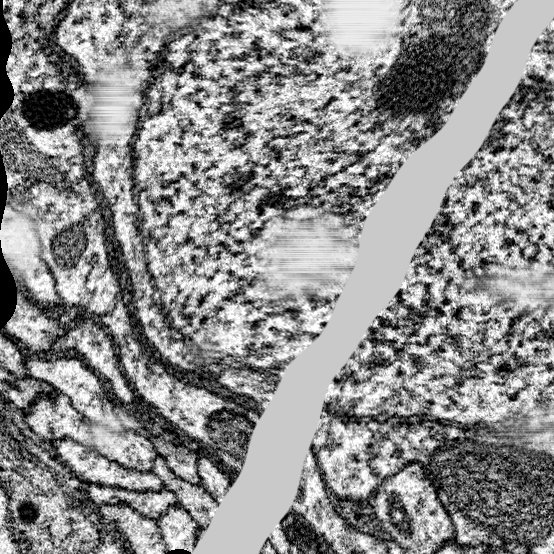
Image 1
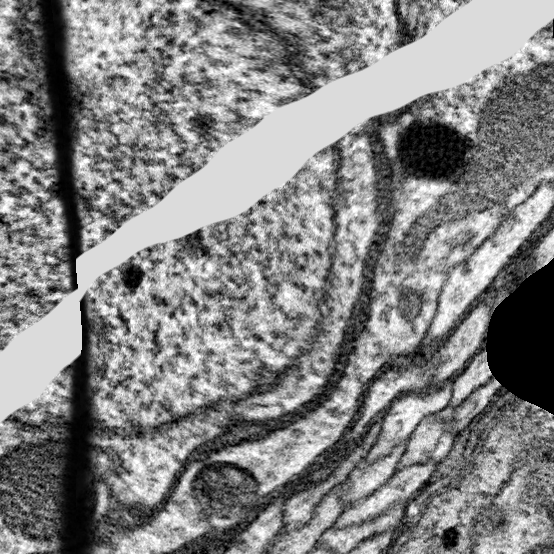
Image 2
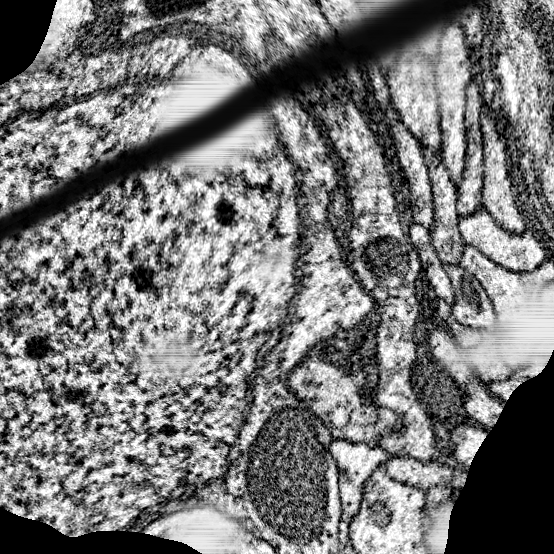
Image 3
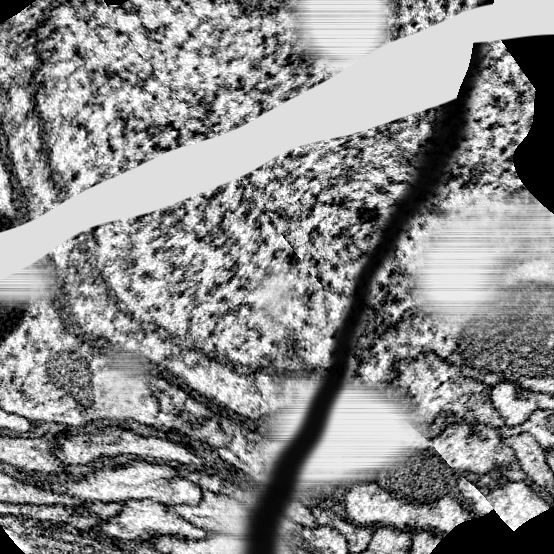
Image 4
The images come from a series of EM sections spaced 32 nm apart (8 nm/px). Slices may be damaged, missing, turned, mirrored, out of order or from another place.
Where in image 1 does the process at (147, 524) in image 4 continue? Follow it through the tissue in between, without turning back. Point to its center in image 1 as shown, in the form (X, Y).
(52, 417)

